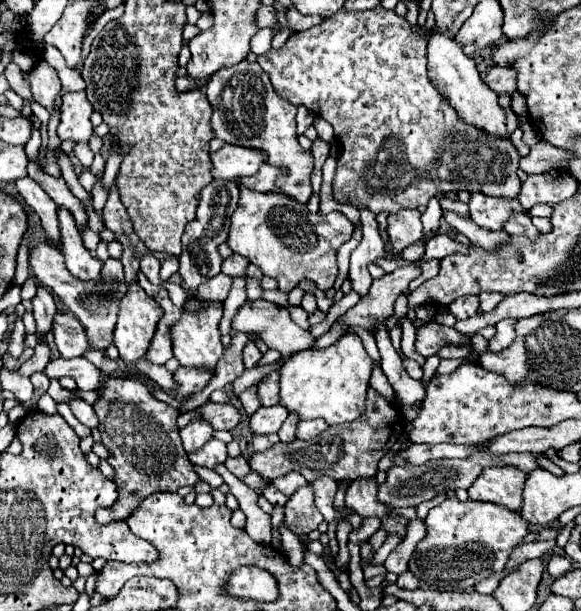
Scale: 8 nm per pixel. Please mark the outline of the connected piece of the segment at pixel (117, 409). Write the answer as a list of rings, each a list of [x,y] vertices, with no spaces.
[[[118,375],[106,377],[100,397],[92,407],[100,419],[98,429],[102,433],[102,443],[108,449],[108,463],[114,469],[112,481],[120,489],[112,507],[98,507],[96,521],[100,525],[128,519],[152,493],[178,491],[184,485],[196,485],[200,481],[178,435],[178,409],[158,401],[142,381]]]

